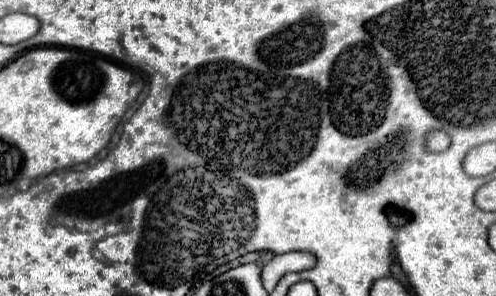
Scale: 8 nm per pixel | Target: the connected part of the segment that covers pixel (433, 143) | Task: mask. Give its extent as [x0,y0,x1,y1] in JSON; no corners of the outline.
[425,131,449,153]

